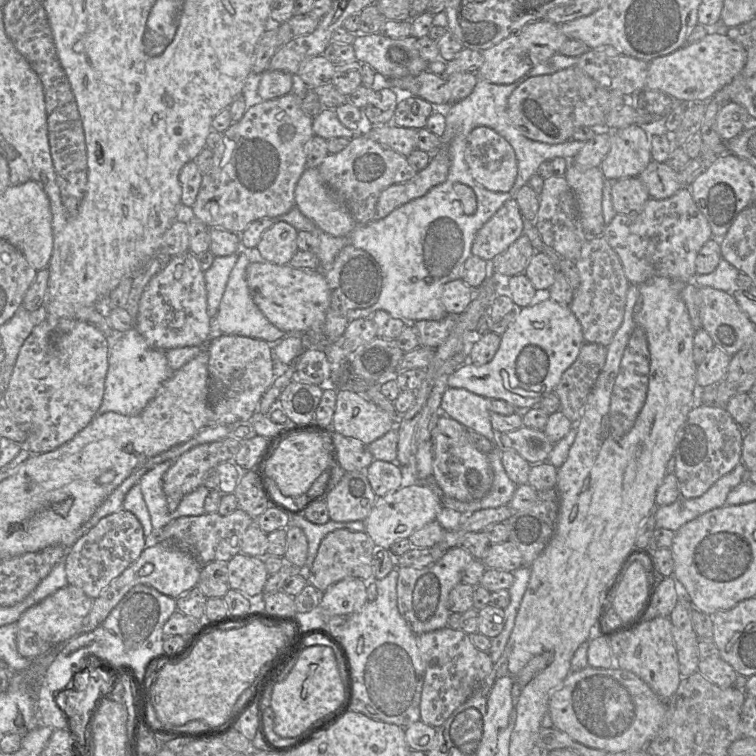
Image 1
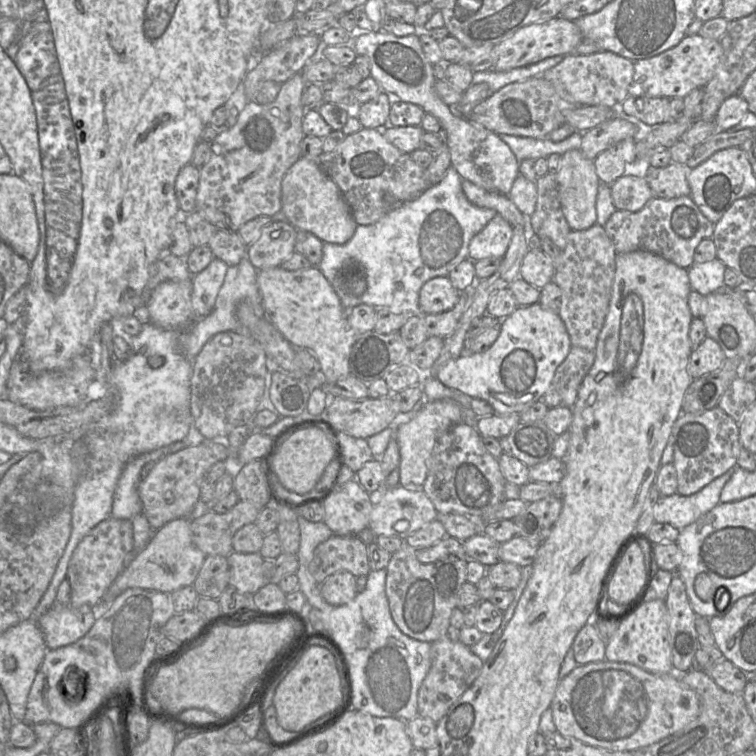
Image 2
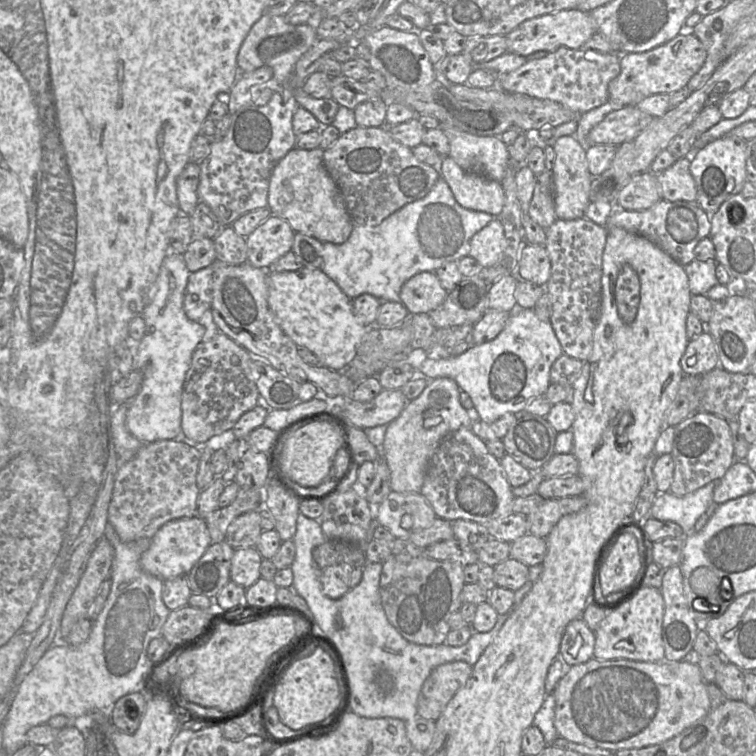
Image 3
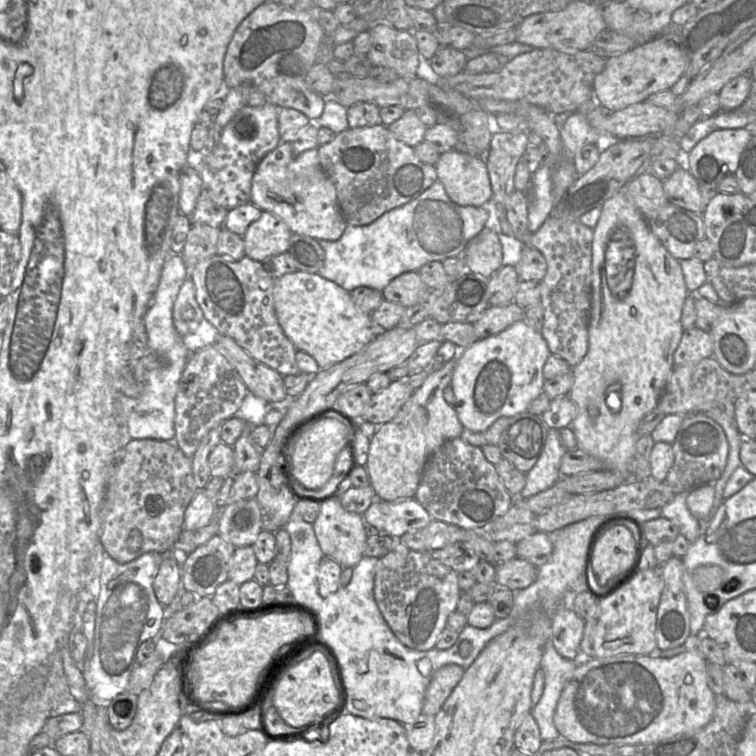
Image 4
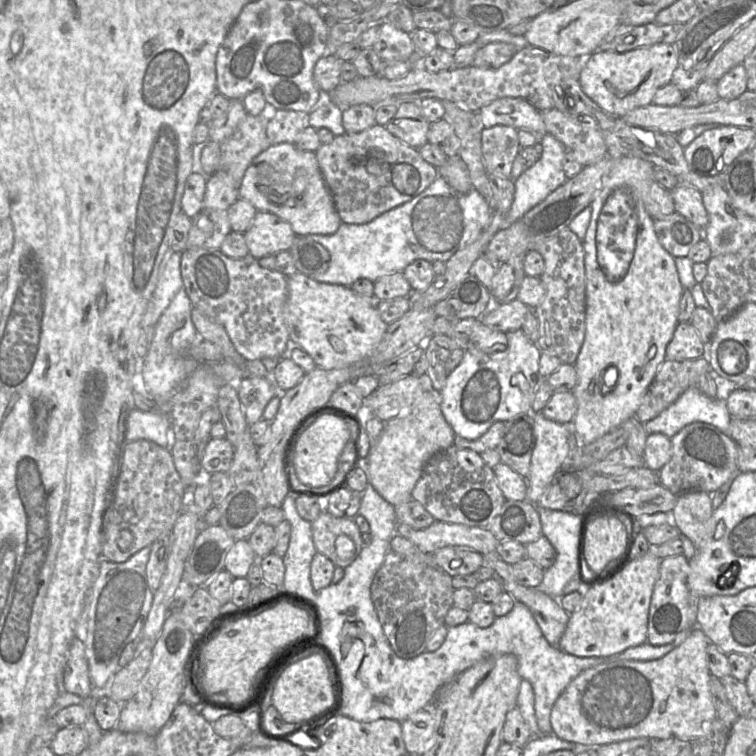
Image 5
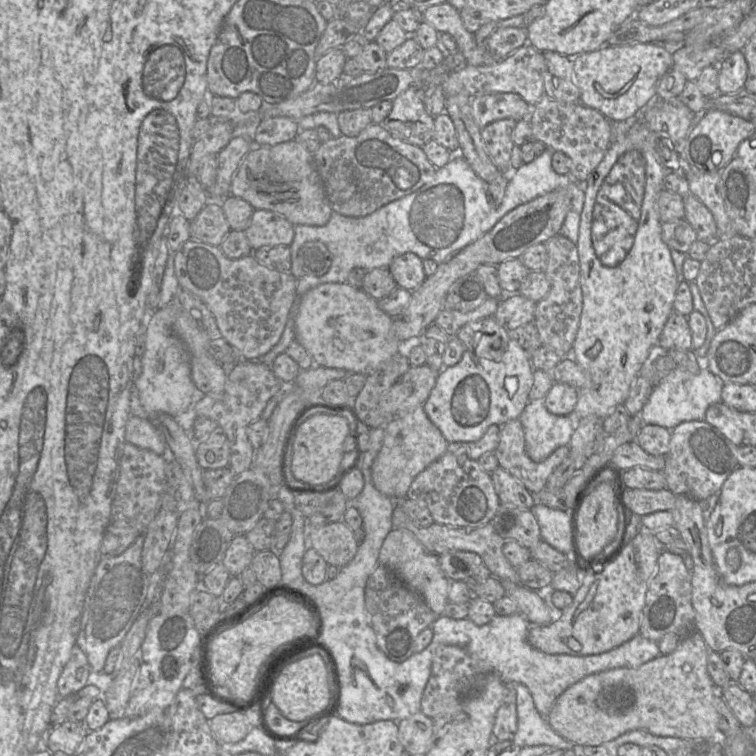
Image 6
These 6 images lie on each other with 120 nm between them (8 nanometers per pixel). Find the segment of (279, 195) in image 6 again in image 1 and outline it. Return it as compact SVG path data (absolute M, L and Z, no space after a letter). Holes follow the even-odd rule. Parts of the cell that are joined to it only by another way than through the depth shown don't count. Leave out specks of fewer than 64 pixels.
M306 168L295 188L295 207L323 232L345 237L358 225L345 203L324 183L319 169Z

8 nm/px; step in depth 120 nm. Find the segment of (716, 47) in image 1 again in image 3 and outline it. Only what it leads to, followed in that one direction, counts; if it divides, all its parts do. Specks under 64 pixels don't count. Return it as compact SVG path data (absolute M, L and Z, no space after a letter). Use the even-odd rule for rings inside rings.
M692 33L679 34L672 40L646 52L620 54L621 71L608 86L609 100L617 105L636 105L654 94L671 94L687 86L706 60L706 50Z

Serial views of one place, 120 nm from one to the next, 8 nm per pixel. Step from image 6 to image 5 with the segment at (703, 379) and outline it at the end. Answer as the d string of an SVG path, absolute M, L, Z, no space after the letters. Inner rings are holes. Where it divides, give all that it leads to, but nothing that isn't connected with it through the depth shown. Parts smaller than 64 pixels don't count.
M692 386L658 416L644 423L644 428L648 434L662 433L672 438L686 425L703 422L728 436L731 418L724 400L710 398Z

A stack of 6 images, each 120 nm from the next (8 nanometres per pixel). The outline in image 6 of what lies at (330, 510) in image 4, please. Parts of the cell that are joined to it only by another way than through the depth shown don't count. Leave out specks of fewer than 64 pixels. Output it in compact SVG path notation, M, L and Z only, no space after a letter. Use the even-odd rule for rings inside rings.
M335 521L309 531L308 544L327 562L342 568L355 556L359 543L353 530L343 521Z

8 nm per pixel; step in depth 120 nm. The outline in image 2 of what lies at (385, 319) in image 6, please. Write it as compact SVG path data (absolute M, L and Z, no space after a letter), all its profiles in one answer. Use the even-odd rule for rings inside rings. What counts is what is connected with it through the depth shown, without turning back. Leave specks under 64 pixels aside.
M281 266L259 270L257 285L265 314L282 336L295 348L312 352L321 368L321 378L326 383L335 383L350 375L350 354L358 335L348 320L348 311L342 306L331 283L318 267L288 271Z

